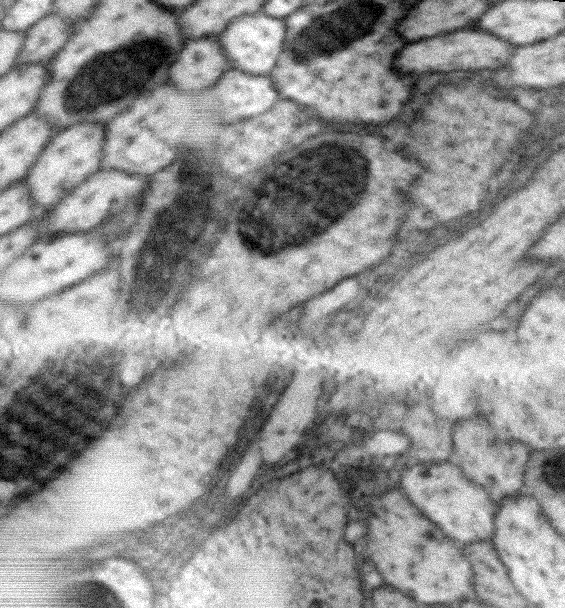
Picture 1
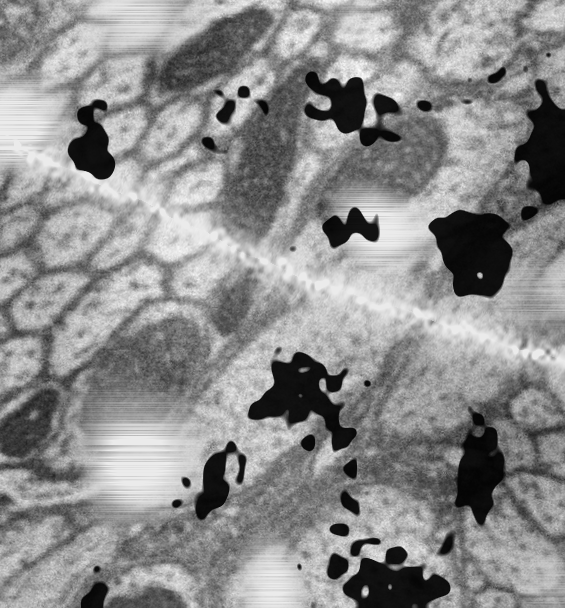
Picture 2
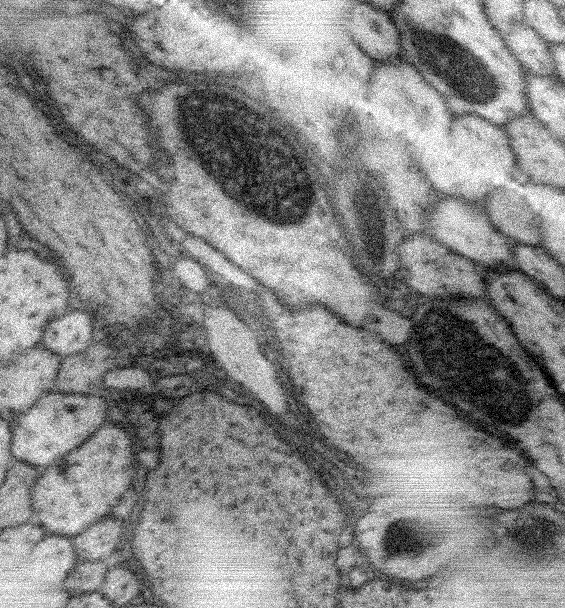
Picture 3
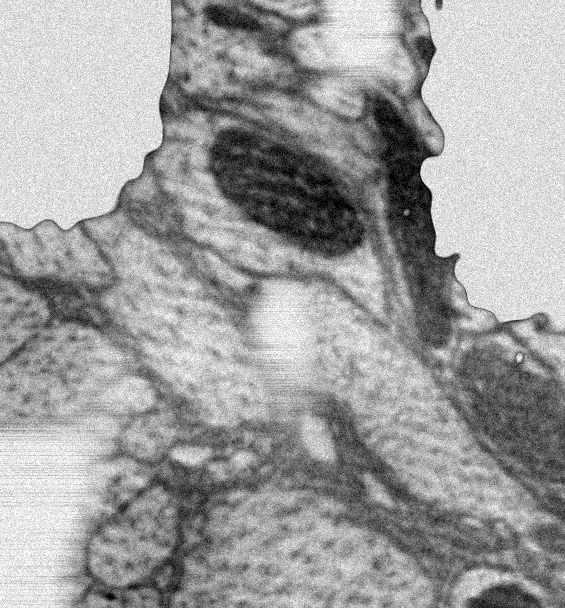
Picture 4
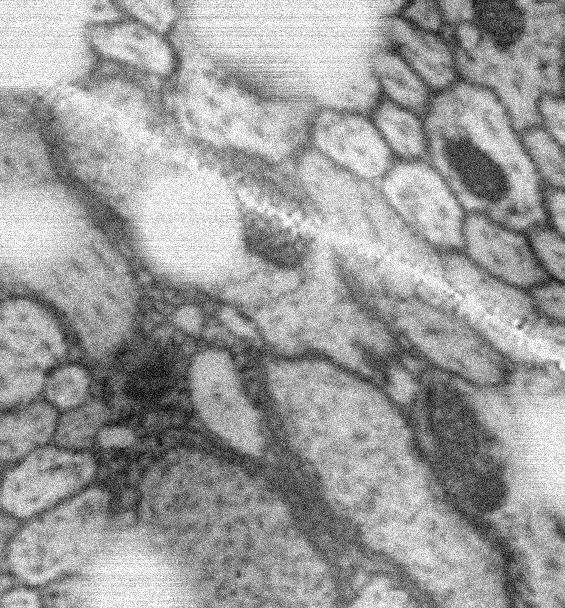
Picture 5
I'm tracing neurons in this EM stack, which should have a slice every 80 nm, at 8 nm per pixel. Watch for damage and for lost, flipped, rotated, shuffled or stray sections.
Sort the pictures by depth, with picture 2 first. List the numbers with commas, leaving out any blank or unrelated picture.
2, 4, 1, 3, 5

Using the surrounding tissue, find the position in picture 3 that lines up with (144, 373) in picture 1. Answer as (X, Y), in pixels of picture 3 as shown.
(381, 327)

